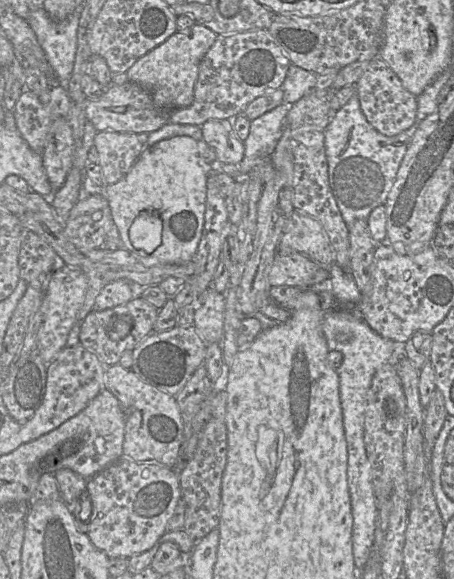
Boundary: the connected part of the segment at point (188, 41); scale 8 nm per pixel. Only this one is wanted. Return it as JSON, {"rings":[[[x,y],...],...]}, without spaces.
{"rings":[[[198,23],[187,31],[177,31],[139,58],[126,72],[128,80],[144,87],[160,108],[188,107],[194,99],[194,87],[200,63],[217,36],[211,29]]]}

